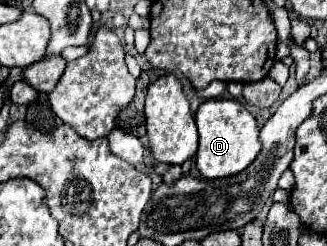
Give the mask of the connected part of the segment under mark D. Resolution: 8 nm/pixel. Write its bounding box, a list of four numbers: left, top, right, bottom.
[197,99,261,179]

